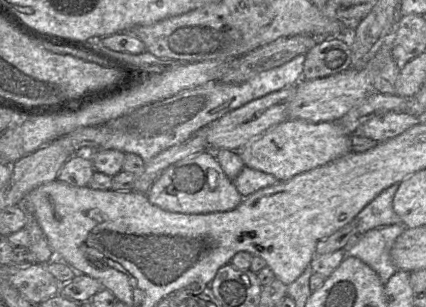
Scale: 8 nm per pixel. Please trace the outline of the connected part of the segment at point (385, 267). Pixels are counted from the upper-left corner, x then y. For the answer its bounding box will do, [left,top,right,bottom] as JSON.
[343,224,403,284]

